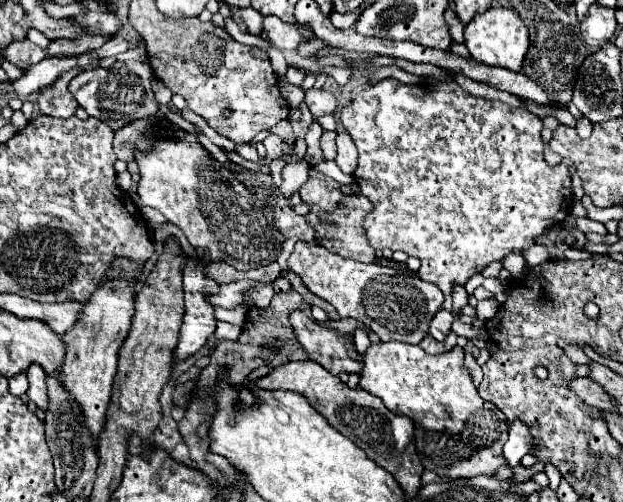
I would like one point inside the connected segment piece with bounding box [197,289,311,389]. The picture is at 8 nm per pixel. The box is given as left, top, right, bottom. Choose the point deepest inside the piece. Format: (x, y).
(267, 338)

